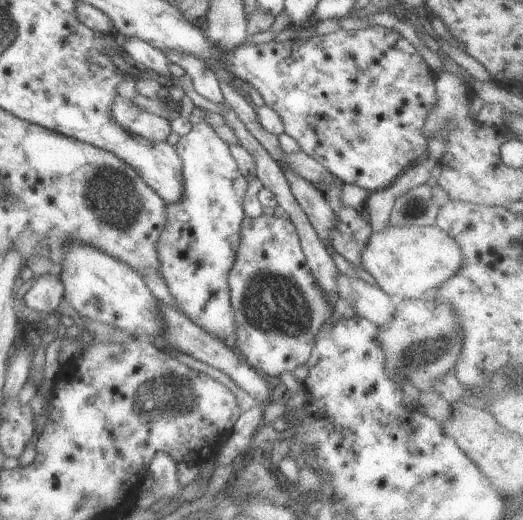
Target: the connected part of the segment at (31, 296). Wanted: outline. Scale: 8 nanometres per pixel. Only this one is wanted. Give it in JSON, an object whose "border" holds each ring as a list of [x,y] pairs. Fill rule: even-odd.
{"border":[[[48,272],[35,277],[35,280],[31,282],[29,288],[27,288],[27,291],[24,292],[22,302],[24,302],[25,306],[37,312],[55,312],[55,310],[58,310],[57,305],[63,301],[63,293],[64,286],[60,281],[60,278],[55,275],[52,276]]]}

